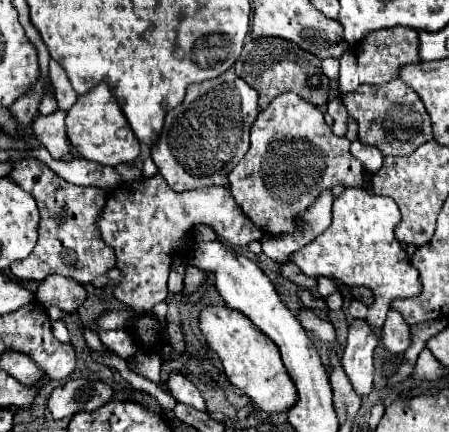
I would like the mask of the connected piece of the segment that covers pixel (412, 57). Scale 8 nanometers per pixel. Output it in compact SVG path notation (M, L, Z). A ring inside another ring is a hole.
M391 27L391 29L375 31L367 35L367 39L363 39L355 47L355 53L359 59L359 81L367 85L385 85L387 81L397 77L397 71L401 65L417 61L417 51L419 51L417 31L409 27Z

